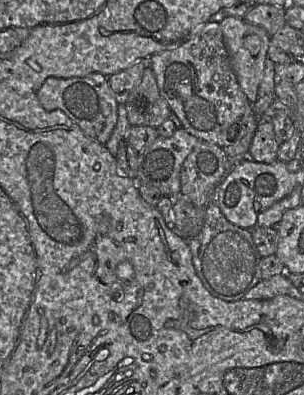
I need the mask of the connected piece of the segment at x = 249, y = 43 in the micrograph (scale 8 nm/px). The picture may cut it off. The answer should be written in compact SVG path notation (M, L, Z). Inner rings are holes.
M226 16L219 24L231 67L242 91L250 103L253 104L259 98L258 89L263 78L266 59L268 58L271 36L264 28L239 17Z

